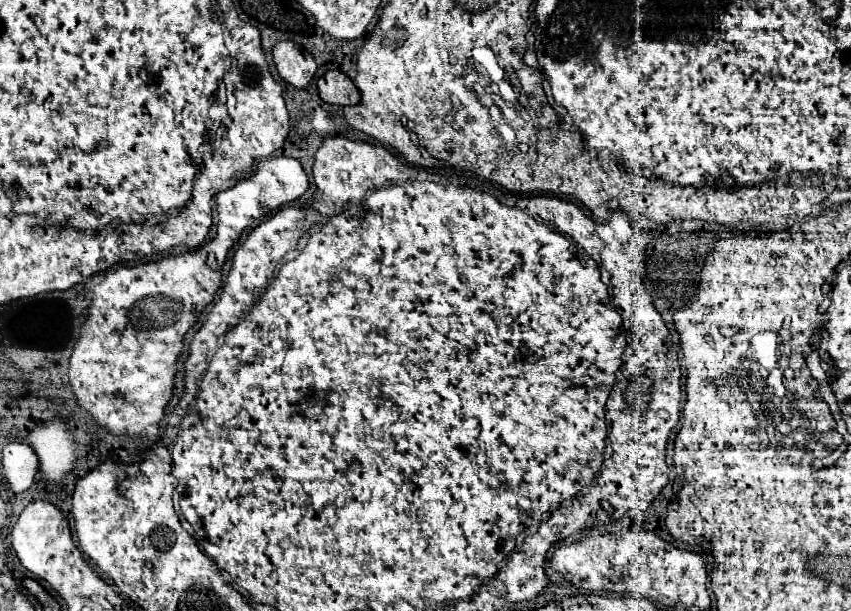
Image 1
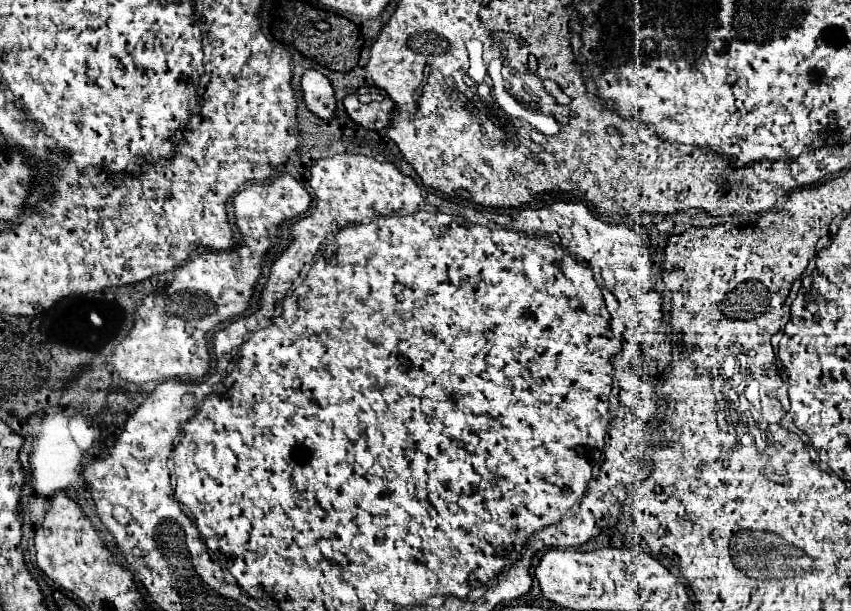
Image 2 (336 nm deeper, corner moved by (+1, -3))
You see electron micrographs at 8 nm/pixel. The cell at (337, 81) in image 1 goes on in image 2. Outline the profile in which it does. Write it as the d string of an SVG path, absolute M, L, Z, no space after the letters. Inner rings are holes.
M364 86L352 92L344 98L344 106L350 118L368 130L388 128L394 112L394 102L390 96L376 86Z

